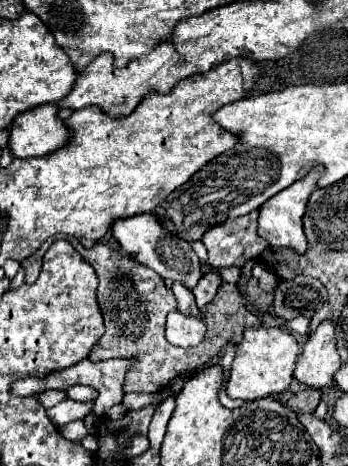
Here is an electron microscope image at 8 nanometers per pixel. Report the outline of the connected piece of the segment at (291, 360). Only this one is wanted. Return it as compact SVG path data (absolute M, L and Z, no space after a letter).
M247 328L241 344L235 346L231 376L227 382L227 396L241 400L259 400L273 392L285 392L293 380L299 344L287 328Z

